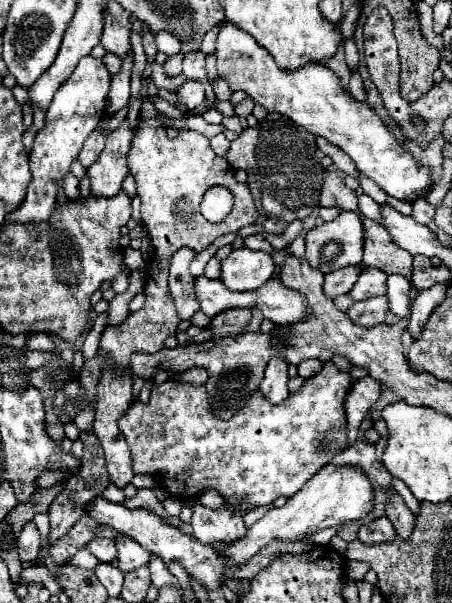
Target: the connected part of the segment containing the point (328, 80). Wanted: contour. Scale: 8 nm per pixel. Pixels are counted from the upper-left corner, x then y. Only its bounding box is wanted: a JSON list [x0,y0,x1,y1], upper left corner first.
[215,20,431,200]

